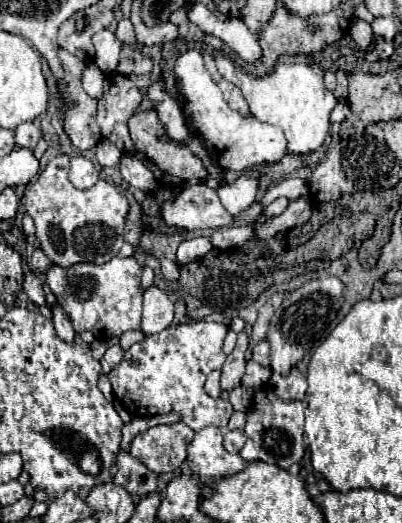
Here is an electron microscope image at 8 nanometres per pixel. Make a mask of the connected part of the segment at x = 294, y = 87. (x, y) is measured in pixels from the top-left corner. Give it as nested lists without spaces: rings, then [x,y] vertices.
[[[219,53],[219,55],[215,57],[215,61],[217,61],[217,69],[219,69],[221,77],[223,77],[225,81],[229,81],[229,83],[235,83],[235,85],[243,91],[243,97],[247,99],[251,113],[253,113],[259,121],[283,127],[285,137],[287,137],[287,141],[289,141],[289,145],[287,145],[287,151],[289,151],[289,153],[309,153],[309,151],[321,147],[321,143],[325,141],[325,137],[327,137],[327,133],[329,133],[329,113],[331,113],[331,109],[337,105],[337,99],[335,99],[335,95],[325,87],[325,83],[323,83],[323,69],[321,69],[317,63],[281,63],[281,61],[277,61],[271,73],[267,73],[267,75],[263,75],[263,77],[257,77],[257,75],[245,73],[241,67],[237,67],[237,65],[235,65],[227,55],[223,55],[223,53]]]

